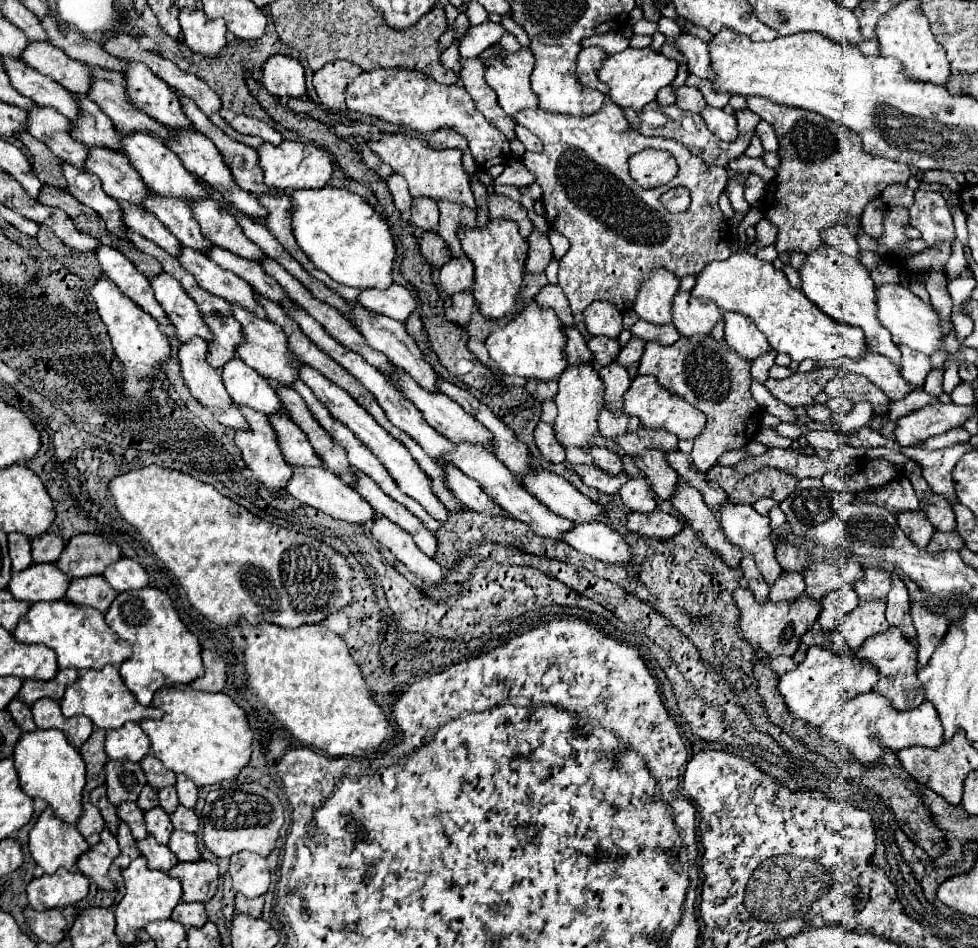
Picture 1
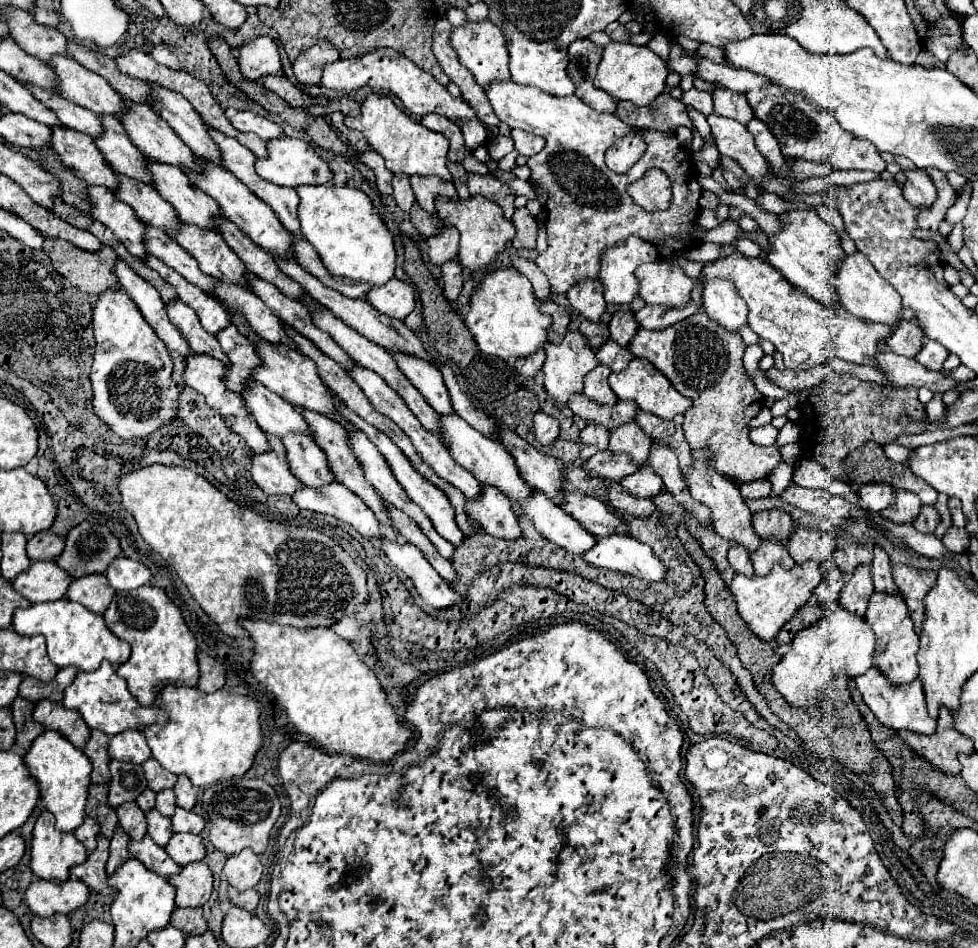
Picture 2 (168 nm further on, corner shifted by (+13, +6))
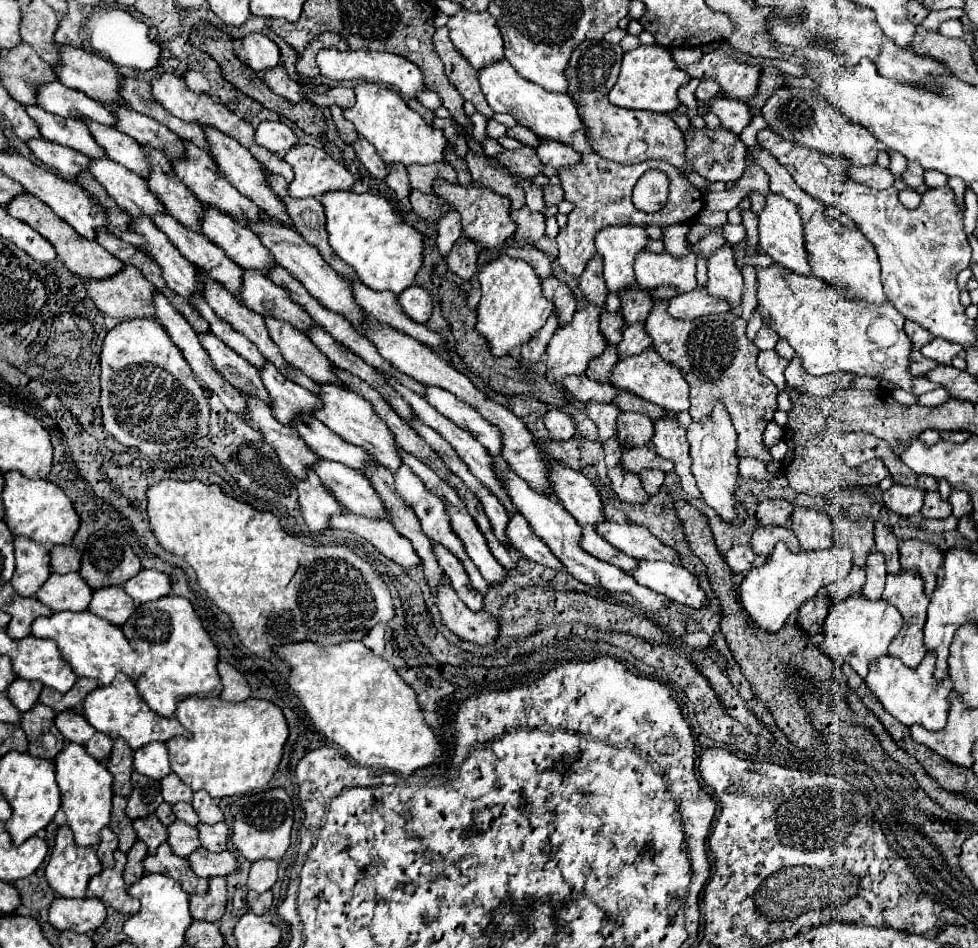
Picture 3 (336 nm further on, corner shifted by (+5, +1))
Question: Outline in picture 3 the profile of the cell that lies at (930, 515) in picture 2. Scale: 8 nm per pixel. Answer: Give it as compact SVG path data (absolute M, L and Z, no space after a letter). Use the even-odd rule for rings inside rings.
M927 491L925 505L921 507L921 515L925 519L947 519L951 515L951 503L941 499L939 491Z

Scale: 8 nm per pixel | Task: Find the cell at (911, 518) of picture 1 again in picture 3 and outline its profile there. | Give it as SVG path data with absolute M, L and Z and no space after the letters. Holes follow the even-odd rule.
M893 485L891 489L883 491L883 503L895 511L897 515L911 517L917 515L923 507L923 495L925 491L919 487L903 487L903 485Z

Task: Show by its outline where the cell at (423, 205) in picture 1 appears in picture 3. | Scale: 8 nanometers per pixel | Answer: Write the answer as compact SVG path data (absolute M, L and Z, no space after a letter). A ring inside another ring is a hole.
M389 163L387 165L385 183L397 193L399 199L407 199L411 187L409 187L409 179L407 179L407 169L401 163Z

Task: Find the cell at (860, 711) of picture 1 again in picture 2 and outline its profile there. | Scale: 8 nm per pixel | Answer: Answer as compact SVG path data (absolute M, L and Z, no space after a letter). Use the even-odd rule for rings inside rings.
M871 668L867 674L857 676L853 680L857 684L857 690L863 696L863 702L869 706L869 710L875 714L875 718L885 728L891 728L895 732L897 730L911 730L915 734L933 734L935 732L937 720L929 718L929 714L927 714L927 704L925 704L925 698L923 698L923 686L921 686L919 680L915 680L907 686L895 688L887 682L887 678L881 678L877 668Z

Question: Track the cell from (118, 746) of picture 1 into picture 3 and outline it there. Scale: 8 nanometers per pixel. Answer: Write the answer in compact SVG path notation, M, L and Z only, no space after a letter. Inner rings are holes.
M151 743L149 747L141 747L141 751L135 751L133 757L135 757L133 767L141 775L161 781L165 775L171 773L169 751L165 743Z

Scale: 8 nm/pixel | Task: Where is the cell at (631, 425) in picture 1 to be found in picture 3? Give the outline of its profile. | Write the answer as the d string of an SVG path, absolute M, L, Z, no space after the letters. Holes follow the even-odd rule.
M607 345L605 351L597 357L597 359L591 359L589 365L587 365L587 375L593 379L593 381L599 381L599 383L607 383L609 381L609 369L613 369L613 365L619 361L617 357L617 345Z

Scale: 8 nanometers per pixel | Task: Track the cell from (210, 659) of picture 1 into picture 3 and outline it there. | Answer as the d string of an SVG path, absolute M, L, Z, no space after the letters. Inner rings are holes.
M219 663L219 675L223 681L221 699L225 701L245 701L251 697L251 687L247 679L229 663Z

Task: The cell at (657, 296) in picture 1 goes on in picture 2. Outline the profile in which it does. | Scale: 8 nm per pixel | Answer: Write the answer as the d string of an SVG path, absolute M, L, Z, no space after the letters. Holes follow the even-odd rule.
M627 238L627 242L623 242L621 246L605 250L601 260L601 284L605 288L605 300L613 304L631 304L639 296L639 278L635 276L635 270L645 262L657 260L657 248L649 246L649 242L641 242L641 238Z

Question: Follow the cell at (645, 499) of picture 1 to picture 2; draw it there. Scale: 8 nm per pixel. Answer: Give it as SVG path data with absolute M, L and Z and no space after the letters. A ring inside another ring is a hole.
M641 466L637 472L621 478L619 484L625 486L625 490L637 498L651 498L651 496L659 494L663 488L661 478L657 478L657 474L653 474L653 470L649 470L649 466Z

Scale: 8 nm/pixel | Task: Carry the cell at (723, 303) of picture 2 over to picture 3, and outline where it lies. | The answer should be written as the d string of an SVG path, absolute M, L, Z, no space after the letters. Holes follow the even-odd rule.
M729 245L719 247L707 261L707 289L713 297L727 299L739 307L743 297L743 275L735 265L735 251Z

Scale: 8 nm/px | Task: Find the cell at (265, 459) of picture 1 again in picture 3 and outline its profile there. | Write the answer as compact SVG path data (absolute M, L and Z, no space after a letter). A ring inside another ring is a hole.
M309 471L305 481L299 481L299 505L301 515L311 531L325 531L329 529L329 519L333 515L341 515L341 503L329 493L329 489L321 483L321 479Z

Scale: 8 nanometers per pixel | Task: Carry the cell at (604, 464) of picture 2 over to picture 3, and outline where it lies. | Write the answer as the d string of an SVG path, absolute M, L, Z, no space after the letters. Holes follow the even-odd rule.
M653 445L623 451L621 465L633 473L639 473L643 469L661 469L665 473L675 473L675 463L671 459L663 459L661 455L657 455Z

